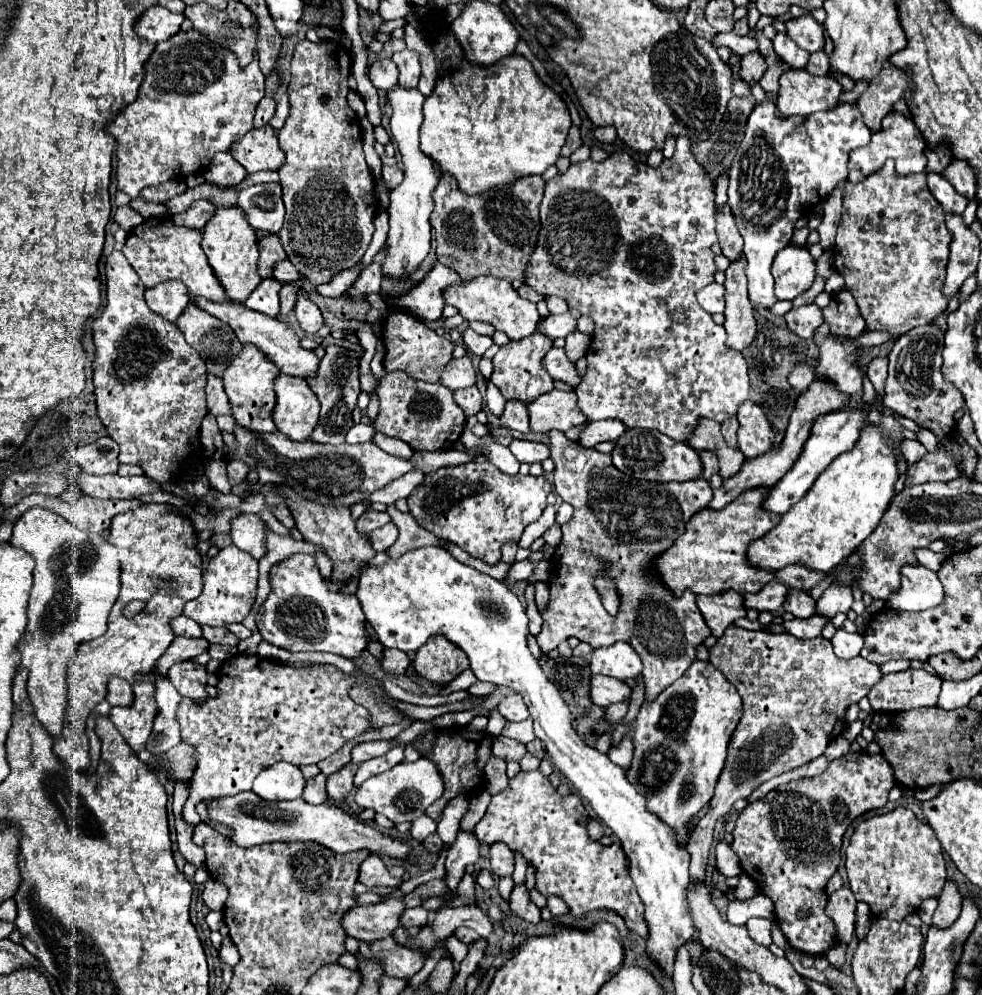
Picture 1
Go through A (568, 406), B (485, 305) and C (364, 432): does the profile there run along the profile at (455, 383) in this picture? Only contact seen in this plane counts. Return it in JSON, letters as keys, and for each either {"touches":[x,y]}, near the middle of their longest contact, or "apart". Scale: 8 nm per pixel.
{"A":"apart","B":"apart","C":"apart"}

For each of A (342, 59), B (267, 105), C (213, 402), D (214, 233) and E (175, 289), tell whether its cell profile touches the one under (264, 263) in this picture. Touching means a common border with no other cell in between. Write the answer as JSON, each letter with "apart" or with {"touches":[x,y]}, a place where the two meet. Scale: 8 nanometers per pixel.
{"A":{"touches":[281,241]},"B":"apart","C":"apart","D":{"touches":[257,261]},"E":"apart"}

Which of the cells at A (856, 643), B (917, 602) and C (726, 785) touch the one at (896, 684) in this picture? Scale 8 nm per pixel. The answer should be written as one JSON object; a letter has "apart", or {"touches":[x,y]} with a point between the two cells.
{"A":"apart","B":"apart","C":{"touches":[874,685]}}

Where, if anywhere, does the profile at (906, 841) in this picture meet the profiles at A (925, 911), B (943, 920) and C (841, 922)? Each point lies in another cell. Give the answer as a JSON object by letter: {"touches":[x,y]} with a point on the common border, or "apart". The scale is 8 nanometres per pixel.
{"A":{"touches":[923,900]},"B":{"touches":[941,888]},"C":{"touches":[852,892]}}

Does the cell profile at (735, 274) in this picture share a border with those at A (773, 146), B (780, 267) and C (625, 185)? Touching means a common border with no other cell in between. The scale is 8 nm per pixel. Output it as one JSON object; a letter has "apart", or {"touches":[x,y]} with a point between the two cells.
{"A":{"touches":[746,280]},"B":"apart","C":{"touches":[727,338]}}

